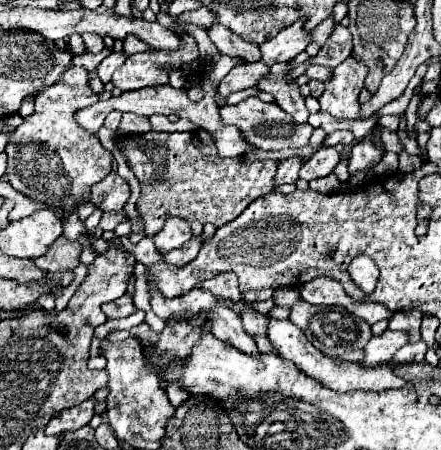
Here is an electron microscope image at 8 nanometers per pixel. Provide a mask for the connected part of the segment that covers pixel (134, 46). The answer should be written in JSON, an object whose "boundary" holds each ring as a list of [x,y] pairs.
{"boundary":[[[129,35],[123,40],[123,51],[128,55],[138,52],[153,50],[148,44],[141,41],[134,35]]]}

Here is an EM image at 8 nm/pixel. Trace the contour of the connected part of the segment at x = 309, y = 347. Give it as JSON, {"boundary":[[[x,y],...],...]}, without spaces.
{"boundary":[[[270,319],[268,323],[268,339],[270,343],[280,351],[280,355],[284,355],[284,359],[296,363],[308,377],[314,377],[316,381],[320,381],[324,387],[330,387],[338,393],[344,393],[344,391],[356,391],[356,389],[366,389],[366,391],[386,391],[386,389],[402,389],[402,387],[410,387],[412,383],[398,377],[394,373],[394,367],[382,363],[382,365],[376,365],[376,367],[360,367],[358,363],[348,363],[344,365],[342,363],[336,363],[332,357],[324,355],[322,351],[318,351],[304,335],[298,327],[294,327],[294,323],[290,321],[276,321],[276,319]]]}

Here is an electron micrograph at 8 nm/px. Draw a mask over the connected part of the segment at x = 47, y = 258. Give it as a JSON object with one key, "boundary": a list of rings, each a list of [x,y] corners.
{"boundary":[[[60,235],[60,239],[56,239],[48,251],[34,260],[35,265],[48,273],[58,273],[58,271],[72,271],[78,263],[80,263],[80,251],[82,245],[76,241],[66,239],[64,235]]]}

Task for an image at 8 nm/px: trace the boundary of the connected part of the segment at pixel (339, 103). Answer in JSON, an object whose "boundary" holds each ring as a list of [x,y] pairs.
{"boundary":[[[354,55],[336,65],[332,69],[332,77],[324,81],[324,93],[318,99],[322,111],[330,113],[336,119],[358,119],[358,95],[364,89],[366,75],[368,67]]]}

